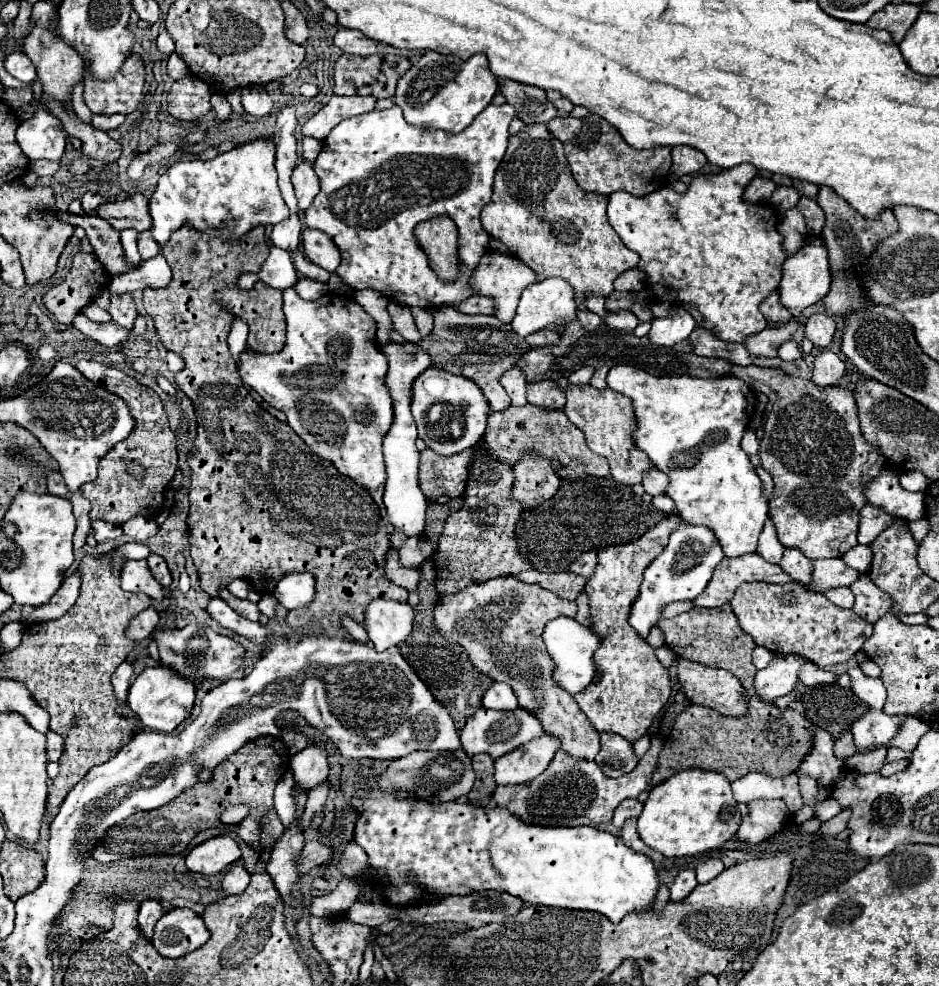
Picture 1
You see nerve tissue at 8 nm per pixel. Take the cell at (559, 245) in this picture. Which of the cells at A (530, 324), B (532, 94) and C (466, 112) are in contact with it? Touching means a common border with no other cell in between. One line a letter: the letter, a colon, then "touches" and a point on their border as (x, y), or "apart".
A: touches (567, 281)
B: touches (534, 123)
C: apart

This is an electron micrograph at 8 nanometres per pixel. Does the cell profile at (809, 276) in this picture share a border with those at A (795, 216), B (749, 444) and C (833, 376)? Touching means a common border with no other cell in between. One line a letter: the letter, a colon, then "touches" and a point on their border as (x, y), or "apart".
A: touches (800, 247)
B: apart
C: apart

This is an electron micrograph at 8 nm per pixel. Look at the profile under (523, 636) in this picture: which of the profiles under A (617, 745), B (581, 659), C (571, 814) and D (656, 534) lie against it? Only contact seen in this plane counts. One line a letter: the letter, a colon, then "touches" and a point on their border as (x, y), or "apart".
A: touches (600, 746)
B: touches (551, 656)
C: touches (575, 757)
D: touches (585, 715)

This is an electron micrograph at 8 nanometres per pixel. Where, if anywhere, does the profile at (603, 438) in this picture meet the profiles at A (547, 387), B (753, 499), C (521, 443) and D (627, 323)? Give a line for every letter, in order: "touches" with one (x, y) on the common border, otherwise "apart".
A: touches (565, 400)
B: touches (634, 423)
C: touches (586, 443)
D: apart

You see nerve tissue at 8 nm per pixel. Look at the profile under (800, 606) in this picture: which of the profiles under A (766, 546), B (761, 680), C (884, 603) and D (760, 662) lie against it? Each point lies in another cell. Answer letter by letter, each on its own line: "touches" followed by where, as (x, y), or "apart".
A: apart
B: touches (793, 653)
C: touches (861, 617)
D: touches (765, 649)

